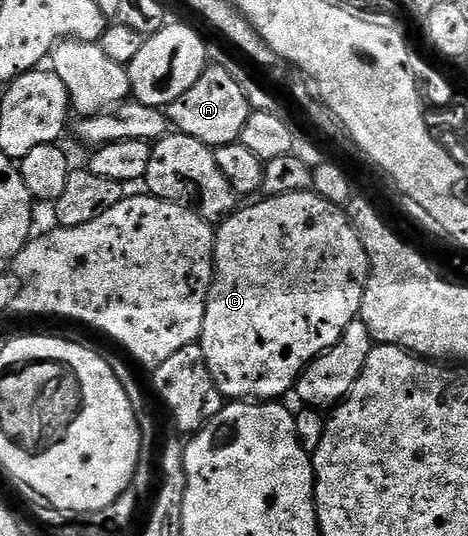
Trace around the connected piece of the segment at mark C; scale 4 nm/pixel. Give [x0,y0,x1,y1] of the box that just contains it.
[200,192,370,402]

